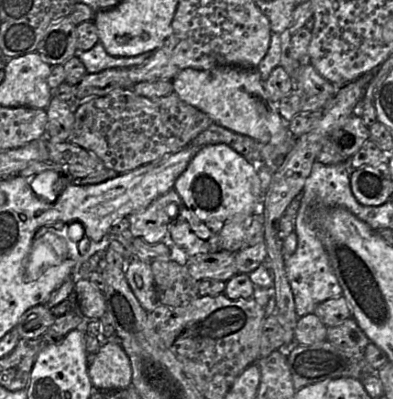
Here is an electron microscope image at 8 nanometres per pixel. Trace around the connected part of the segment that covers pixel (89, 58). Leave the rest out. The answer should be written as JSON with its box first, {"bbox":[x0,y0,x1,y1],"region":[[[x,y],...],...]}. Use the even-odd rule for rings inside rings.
{"bbox":[76,41,153,73],"region":[[[99,41],[87,51],[76,52],[76,57],[84,64],[87,73],[99,73],[110,68],[128,68],[139,65],[153,52],[145,52],[132,57],[111,56]]]}

